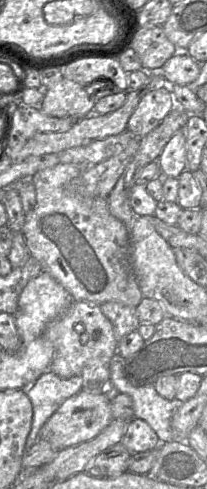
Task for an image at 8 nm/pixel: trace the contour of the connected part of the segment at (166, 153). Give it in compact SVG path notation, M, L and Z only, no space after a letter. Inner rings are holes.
M185 127L178 130L167 142L158 162L162 177L178 178L187 169Z

